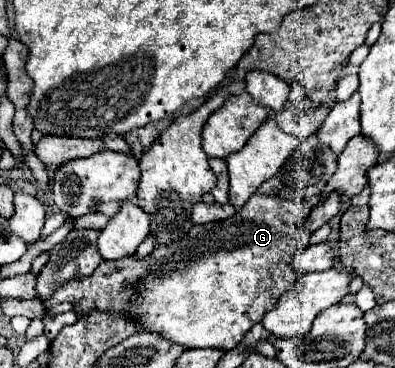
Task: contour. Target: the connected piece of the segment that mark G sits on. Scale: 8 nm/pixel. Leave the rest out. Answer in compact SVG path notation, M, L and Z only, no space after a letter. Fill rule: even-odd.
M253 194L247 204L237 210L231 218L223 222L211 222L203 226L193 226L185 242L173 242L167 246L155 246L153 254L137 260L133 256L121 260L103 262L91 276L69 280L61 286L45 308L59 302L73 302L75 312L81 316L89 314L93 308L129 314L139 318L147 332L157 332L175 344L185 348L235 348L243 336L263 320L263 316L275 308L277 298L301 276L291 262L307 244L313 232L307 232L305 220L311 212L307 200L285 200L279 196Z

